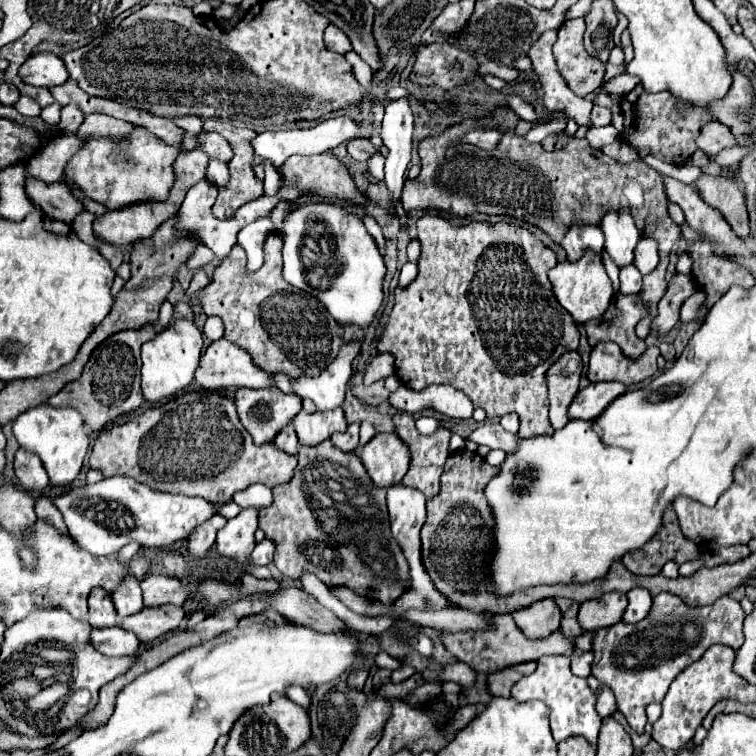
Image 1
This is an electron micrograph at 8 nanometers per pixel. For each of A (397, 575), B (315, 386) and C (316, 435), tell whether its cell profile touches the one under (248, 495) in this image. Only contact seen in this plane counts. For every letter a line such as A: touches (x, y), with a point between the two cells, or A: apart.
A: touches (270, 503)
B: apart
C: apart

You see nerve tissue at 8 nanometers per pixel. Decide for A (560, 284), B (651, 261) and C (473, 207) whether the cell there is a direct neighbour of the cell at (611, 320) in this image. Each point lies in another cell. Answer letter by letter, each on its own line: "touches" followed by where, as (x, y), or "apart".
A: touches (603, 312)
B: apart
C: touches (644, 301)

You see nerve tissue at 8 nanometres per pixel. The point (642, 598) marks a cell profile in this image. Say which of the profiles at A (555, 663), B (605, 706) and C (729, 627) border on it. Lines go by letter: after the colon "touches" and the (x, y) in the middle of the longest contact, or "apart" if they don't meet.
A: apart
B: apart
C: touches (640, 619)

